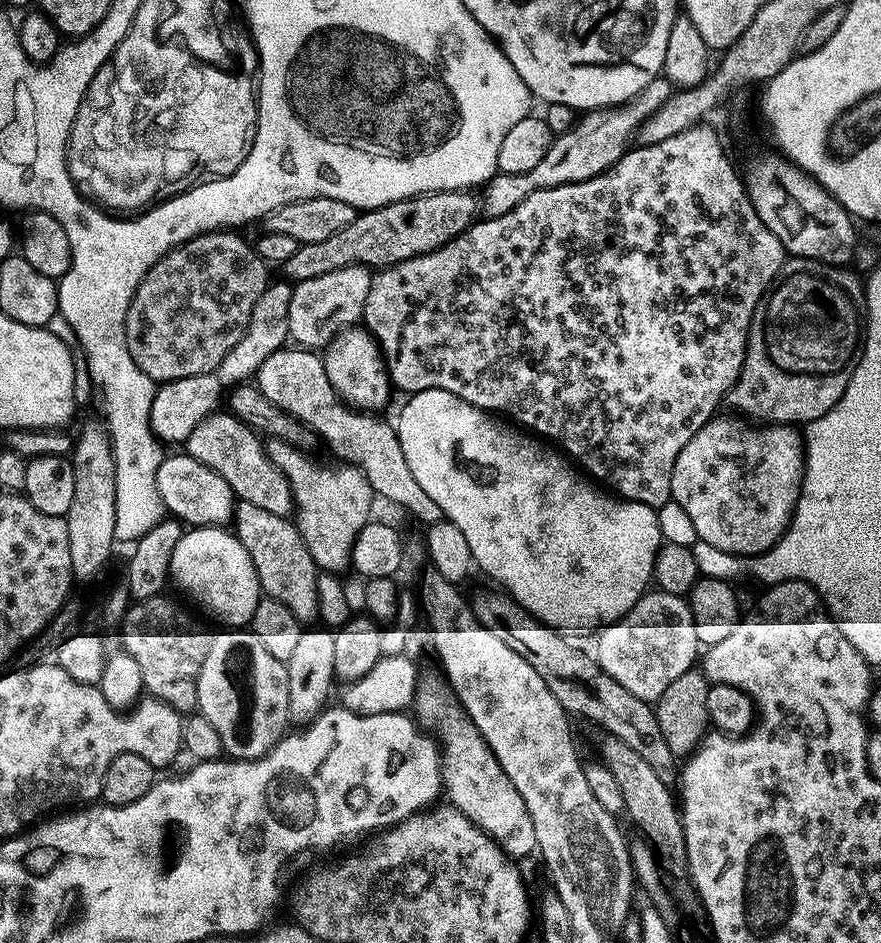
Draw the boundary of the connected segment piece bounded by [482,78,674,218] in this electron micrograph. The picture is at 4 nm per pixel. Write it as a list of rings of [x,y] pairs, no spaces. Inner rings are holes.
[[[663,78],[652,80],[640,91],[635,100],[614,108],[598,108],[594,112],[581,115],[573,123],[572,127],[560,135],[557,135],[544,149],[544,157],[529,172],[522,174],[510,174],[500,172],[493,175],[483,185],[484,200],[482,196],[482,212],[485,217],[505,216],[512,208],[516,208],[532,192],[543,188],[553,188],[563,184],[582,182],[597,176],[616,164],[625,152],[629,151],[628,139],[637,135],[638,129],[643,125],[644,120],[662,102],[668,99],[674,91],[673,85]]]

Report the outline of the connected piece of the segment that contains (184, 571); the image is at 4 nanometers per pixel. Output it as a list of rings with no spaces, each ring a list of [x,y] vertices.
[[[224,526],[189,527],[174,546],[168,570],[171,583],[193,596],[206,611],[213,612],[224,626],[247,625],[262,599],[258,574],[250,554],[246,554],[246,546],[242,546],[235,531]]]

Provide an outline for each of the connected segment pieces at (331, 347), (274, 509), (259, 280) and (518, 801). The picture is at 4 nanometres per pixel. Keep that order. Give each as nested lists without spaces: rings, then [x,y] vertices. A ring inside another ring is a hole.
[[[363,326],[341,328],[322,352],[324,373],[343,403],[357,410],[380,410],[388,400],[390,381],[384,358],[371,332]]]
[[[217,411],[198,422],[186,441],[186,452],[198,458],[202,466],[210,466],[210,470],[217,472],[240,500],[262,506],[262,510],[270,510],[270,514],[282,517],[293,511],[290,486],[278,466],[274,466],[264,453],[264,440],[249,425],[227,411]]]
[[[236,230],[203,232],[171,248],[142,278],[124,319],[128,352],[151,380],[163,382],[214,371],[244,335],[254,302],[270,283],[269,265]]]
[[[421,675],[416,682],[410,705],[414,720],[425,733],[431,734],[438,745],[440,778],[447,803],[457,808],[475,828],[480,828],[509,858],[524,856],[536,848],[534,822],[522,802],[522,794],[514,790],[514,782],[506,778],[498,758],[486,746],[478,726],[465,714],[460,699],[439,675]]]

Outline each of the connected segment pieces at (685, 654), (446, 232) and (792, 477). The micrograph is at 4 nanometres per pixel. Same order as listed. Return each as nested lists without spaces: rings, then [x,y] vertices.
[[[657,588],[645,591],[625,616],[603,628],[594,651],[598,667],[646,703],[657,702],[670,683],[697,661],[700,643],[696,639],[692,608],[685,597]]]
[[[428,190],[423,196],[401,198],[392,204],[383,204],[381,208],[361,211],[356,220],[338,230],[338,234],[322,242],[297,246],[294,254],[283,262],[283,275],[289,281],[299,282],[350,264],[362,264],[369,270],[379,270],[433,252],[465,232],[477,219],[478,200],[472,194],[468,190]]]
[[[720,416],[717,420],[705,419],[697,428],[696,433],[686,442],[684,449],[678,454],[678,458],[672,467],[672,495],[671,499],[688,515],[692,528],[696,531],[698,539],[708,548],[717,548],[723,552],[731,552],[733,556],[741,558],[755,558],[767,548],[780,540],[780,535],[788,528],[792,520],[792,513],[796,511],[796,499],[800,497],[800,482],[804,479],[804,441],[801,433],[795,427],[787,424],[774,424],[771,422],[763,425],[765,428],[751,428],[732,416]]]

